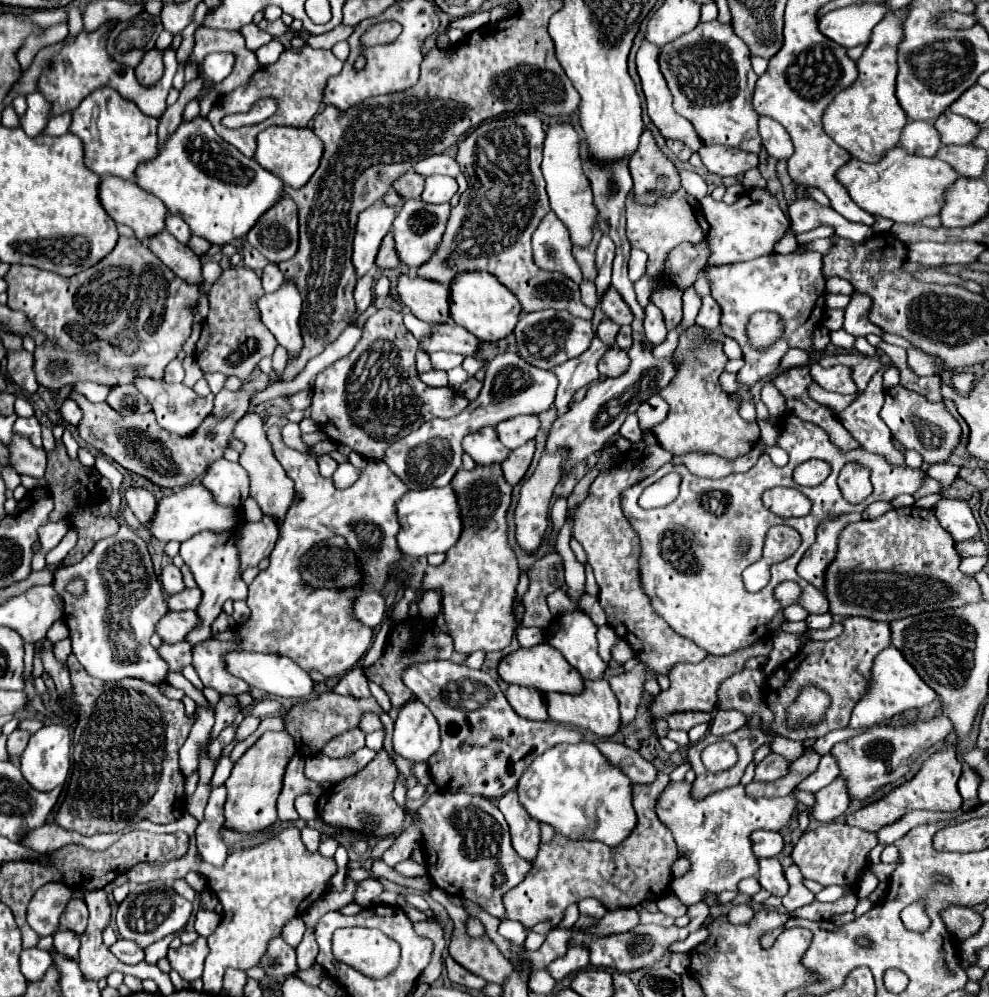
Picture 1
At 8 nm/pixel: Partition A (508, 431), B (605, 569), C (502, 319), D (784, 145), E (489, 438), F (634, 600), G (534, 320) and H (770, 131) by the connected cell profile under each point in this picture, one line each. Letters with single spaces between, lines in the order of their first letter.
A
B F
C
D H
E
G

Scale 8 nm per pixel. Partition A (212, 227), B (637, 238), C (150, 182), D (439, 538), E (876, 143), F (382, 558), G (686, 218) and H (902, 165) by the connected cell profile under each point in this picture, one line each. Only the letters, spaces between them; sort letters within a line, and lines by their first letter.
A C
B G
D
E
F
H

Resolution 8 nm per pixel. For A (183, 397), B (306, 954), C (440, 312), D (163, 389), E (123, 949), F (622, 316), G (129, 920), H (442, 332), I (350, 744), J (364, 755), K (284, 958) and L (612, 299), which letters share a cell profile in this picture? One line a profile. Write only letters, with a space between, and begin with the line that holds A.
A D
B
C
E
F L
G
H
I
J
K

